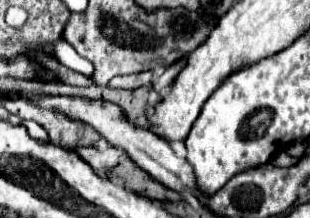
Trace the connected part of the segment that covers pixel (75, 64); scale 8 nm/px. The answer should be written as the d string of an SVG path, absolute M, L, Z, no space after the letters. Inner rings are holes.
M58 40L58 42L54 44L54 56L56 56L66 68L70 68L70 70L74 70L74 72L80 72L80 74L86 74L86 76L94 74L94 64L88 62L86 58L82 58L82 56L78 56L78 52L76 52L70 44L66 44L64 40Z

